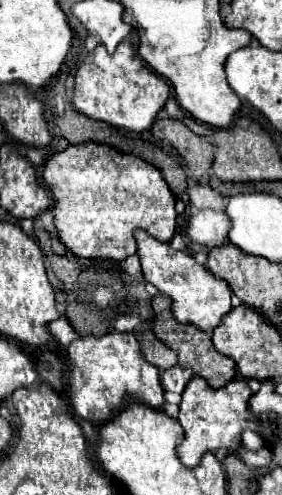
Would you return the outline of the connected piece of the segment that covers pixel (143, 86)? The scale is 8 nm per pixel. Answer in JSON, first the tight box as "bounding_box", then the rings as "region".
{"bounding_box":[75,41,169,131],"region":[[[123,41],[113,55],[109,55],[103,45],[97,45],[79,67],[75,79],[75,109],[91,119],[111,123],[113,127],[147,131],[169,97],[167,81],[147,67],[149,65],[139,59],[139,53],[127,41]]]}

